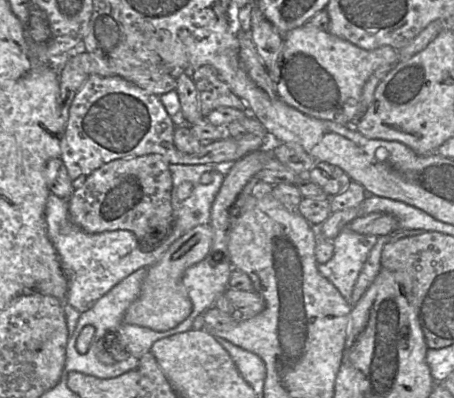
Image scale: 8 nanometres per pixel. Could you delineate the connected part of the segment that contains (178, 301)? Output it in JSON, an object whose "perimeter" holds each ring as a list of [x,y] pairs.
{"perimeter":[[[210,224],[198,225],[177,239],[155,264],[148,267],[139,296],[123,316],[124,323],[154,331],[167,331],[188,318],[193,306],[183,284],[183,275],[189,267],[208,255],[212,241]]]}

